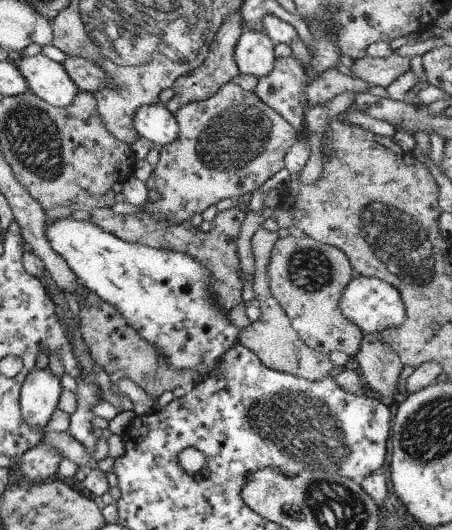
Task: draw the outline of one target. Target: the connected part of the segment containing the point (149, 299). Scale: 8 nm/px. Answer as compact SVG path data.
M69 216L45 223L45 237L51 249L63 258L76 275L77 281L93 291L101 301L117 309L137 336L157 347L167 365L175 369L191 369L197 373L199 379L201 375L209 375L215 369L215 361L238 343L240 329L229 323L229 319L221 313L209 293L209 287L213 283L211 273L193 257L144 244L125 243L91 222L75 220Z

